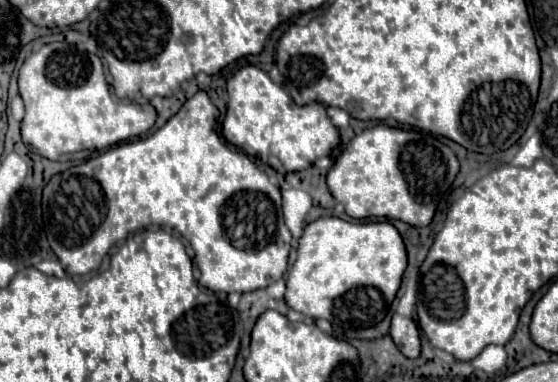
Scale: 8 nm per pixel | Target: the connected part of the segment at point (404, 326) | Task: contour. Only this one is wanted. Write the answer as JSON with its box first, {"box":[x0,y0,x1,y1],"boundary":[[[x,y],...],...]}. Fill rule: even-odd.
{"box":[390,315,420,359],"boundary":[[[394,315],[392,317],[392,327],[390,327],[390,337],[394,339],[396,347],[410,359],[420,355],[420,337],[416,323],[410,317],[404,315]]]}

